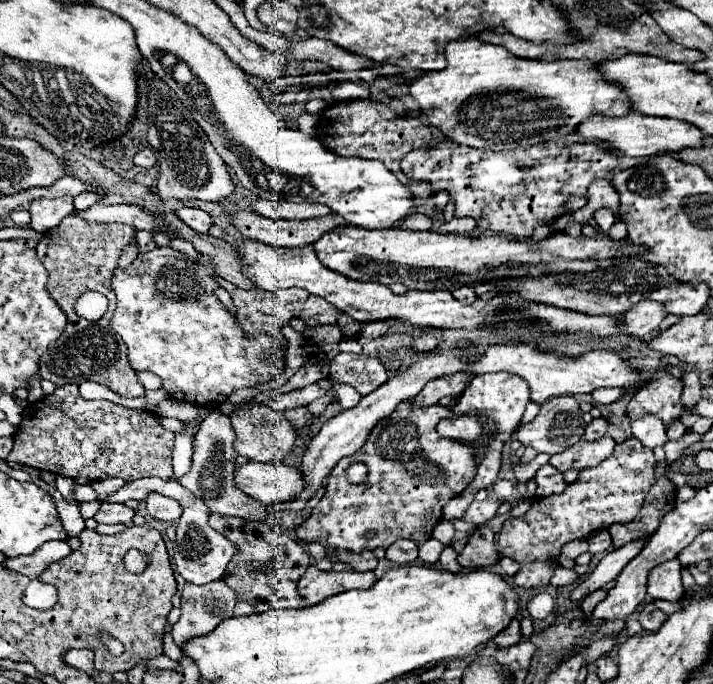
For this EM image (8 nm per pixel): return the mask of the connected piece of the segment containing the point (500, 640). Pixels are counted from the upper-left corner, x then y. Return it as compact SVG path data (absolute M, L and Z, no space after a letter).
M514 618L496 638L494 638L494 644L500 646L500 648L508 648L508 646L514 646L522 640L522 634L520 634L520 622Z

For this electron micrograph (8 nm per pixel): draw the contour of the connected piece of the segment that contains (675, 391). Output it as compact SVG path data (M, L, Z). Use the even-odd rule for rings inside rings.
M654 372L652 382L648 382L644 390L636 390L626 404L626 416L636 420L646 414L654 414L664 422L664 426L670 426L684 414L680 400L682 388L682 380L674 378L670 372Z

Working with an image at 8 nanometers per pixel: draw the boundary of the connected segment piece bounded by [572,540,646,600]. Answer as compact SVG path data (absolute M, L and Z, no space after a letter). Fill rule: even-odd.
M646 540L628 542L628 544L624 544L624 546L620 546L620 548L612 550L612 552L608 552L608 554L598 562L598 566L594 568L594 572L592 572L588 578L584 578L584 580L578 582L576 590L572 592L572 598L574 598L574 600L582 600L586 594L590 594L590 592L602 588L602 586L608 584L610 580L616 580L618 574L620 574L620 570L624 570L624 566L626 566L632 558L636 558L636 554L640 554L644 542L646 542Z

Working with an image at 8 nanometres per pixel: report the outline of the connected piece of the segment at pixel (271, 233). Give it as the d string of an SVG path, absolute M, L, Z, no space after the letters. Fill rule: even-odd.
M238 210L232 214L232 224L244 238L258 240L272 246L308 246L316 238L326 234L336 226L348 226L338 214L328 214L328 218L312 220L268 220L254 210Z

